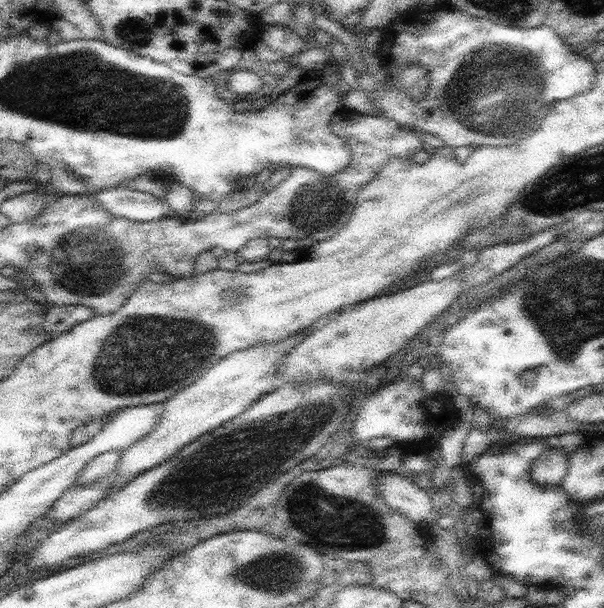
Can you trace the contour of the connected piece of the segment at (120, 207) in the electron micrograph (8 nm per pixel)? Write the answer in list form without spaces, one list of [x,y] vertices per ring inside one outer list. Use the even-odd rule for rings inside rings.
[[[122,185],[101,190],[95,197],[105,209],[111,210],[113,217],[125,217],[132,221],[154,221],[173,215],[166,199],[156,199],[148,192],[132,190]]]

